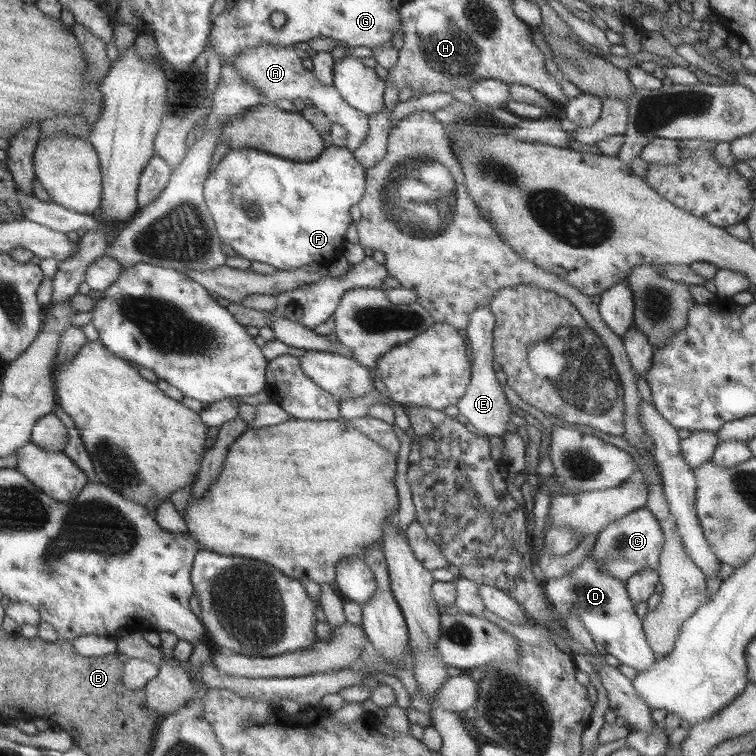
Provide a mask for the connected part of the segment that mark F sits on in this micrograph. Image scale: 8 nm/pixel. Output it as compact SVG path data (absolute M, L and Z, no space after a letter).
M333 145L325 147L321 150L317 158L307 162L295 162L279 156L273 156L273 154L266 153L265 151L243 147L229 149L219 160L217 167L208 173L206 179L203 181L203 196L207 210L213 219L217 236L219 236L223 244L227 244L238 256L242 256L250 262L257 261L265 263L276 268L276 270L293 270L307 264L327 264L335 261L335 259L342 255L345 230L347 230L349 223L352 222L349 217L349 208L353 204L357 204L363 196L365 173L366 169L354 159L352 151L347 150L345 147Z

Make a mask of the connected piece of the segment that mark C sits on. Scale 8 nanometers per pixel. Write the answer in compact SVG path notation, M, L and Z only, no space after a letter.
M644 507L607 524L607 527L599 532L589 553L593 555L597 565L601 565L603 573L627 581L637 571L657 570L659 551L661 551L663 542L664 537L657 520Z

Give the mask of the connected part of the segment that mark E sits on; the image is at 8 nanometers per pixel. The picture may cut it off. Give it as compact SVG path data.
M488 306L475 307L469 313L469 324L465 328L467 346L471 351L470 381L463 396L454 404L458 412L467 418L471 431L482 436L503 436L507 433L511 409L502 390L503 379L492 368L491 348L494 314Z

